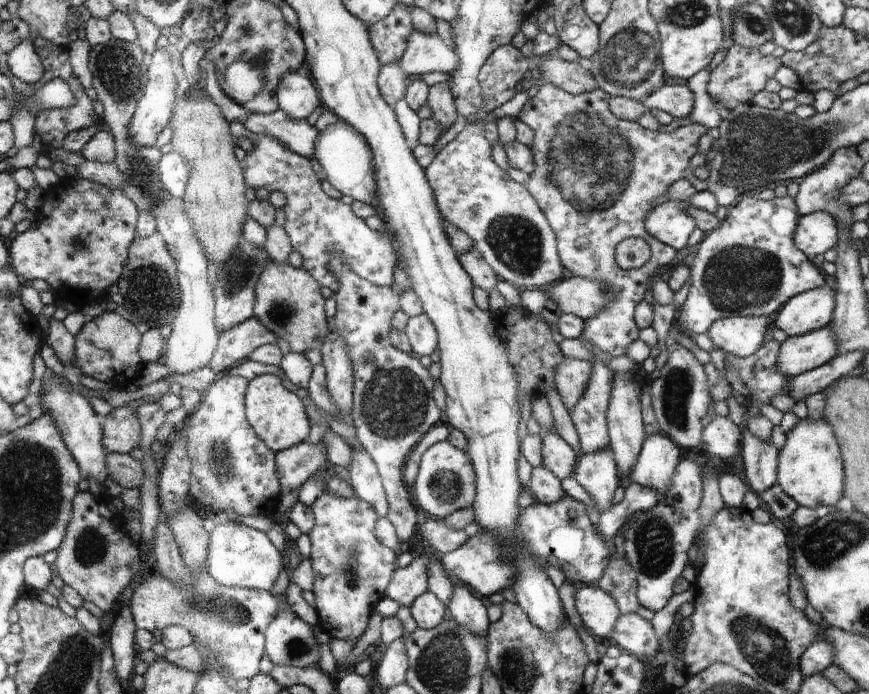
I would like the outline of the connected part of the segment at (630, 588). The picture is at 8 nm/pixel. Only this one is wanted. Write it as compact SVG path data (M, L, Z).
M613 559L597 584L616 600L620 614L636 613L640 608L636 574L626 560Z

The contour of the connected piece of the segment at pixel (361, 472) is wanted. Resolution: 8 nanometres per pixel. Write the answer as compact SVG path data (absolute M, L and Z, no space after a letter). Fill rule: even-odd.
M352 450L354 459L348 468L349 486L354 490L355 496L371 505L378 518L385 518L389 512L389 505L376 466L364 450Z

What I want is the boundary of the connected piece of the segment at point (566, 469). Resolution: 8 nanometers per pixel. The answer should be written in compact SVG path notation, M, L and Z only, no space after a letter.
M554 430L543 431L542 438L542 466L560 481L569 478L578 462L573 449Z

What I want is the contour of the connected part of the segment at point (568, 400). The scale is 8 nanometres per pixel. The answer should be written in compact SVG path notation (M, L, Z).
M564 357L563 362L555 372L555 388L570 412L583 397L587 387L588 378L591 376L591 364L583 359Z

